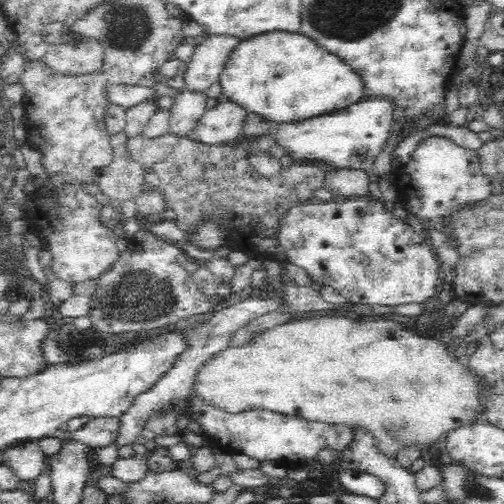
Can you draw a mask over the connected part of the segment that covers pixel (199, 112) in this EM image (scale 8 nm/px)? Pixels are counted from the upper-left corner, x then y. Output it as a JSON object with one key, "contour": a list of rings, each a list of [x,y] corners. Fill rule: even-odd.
{"contour":[[[185,90],[173,98],[169,132],[189,138],[189,132],[206,112],[206,99],[205,92],[191,92],[190,90]]]}

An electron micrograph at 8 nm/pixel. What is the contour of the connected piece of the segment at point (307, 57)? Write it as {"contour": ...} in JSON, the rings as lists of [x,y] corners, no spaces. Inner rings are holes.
{"contour":[[[267,32],[247,39],[230,54],[218,80],[226,100],[234,101],[246,111],[259,114],[273,123],[291,123],[326,114],[334,114],[366,97],[364,81],[350,65],[334,54],[330,54],[315,40],[303,34],[291,32]]]}

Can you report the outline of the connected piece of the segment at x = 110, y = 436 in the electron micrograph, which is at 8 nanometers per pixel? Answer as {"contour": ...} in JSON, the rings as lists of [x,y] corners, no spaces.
{"contour":[[[95,417],[88,420],[79,430],[71,432],[70,438],[92,448],[104,448],[116,444],[120,432],[119,418]]]}

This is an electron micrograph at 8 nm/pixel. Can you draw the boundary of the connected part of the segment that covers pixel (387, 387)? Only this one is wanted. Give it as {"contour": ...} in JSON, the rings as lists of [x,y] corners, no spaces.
{"contour":[[[344,316],[302,318],[302,320],[286,322],[274,326],[274,328],[260,331],[254,335],[250,343],[235,348],[226,348],[220,353],[214,354],[213,358],[198,370],[193,388],[196,389],[196,394],[208,403],[231,414],[252,411],[254,408],[264,408],[266,411],[276,412],[283,416],[299,417],[314,423],[343,425],[354,429],[354,431],[367,433],[373,438],[374,446],[380,454],[383,454],[386,458],[396,458],[406,448],[418,448],[418,450],[434,448],[434,446],[438,446],[440,438],[444,438],[450,432],[479,422],[479,417],[485,415],[487,410],[482,398],[488,398],[488,392],[492,390],[492,385],[482,375],[472,371],[468,364],[462,364],[454,356],[454,348],[450,346],[451,343],[446,338],[422,334],[422,332],[425,331],[416,330],[416,332],[412,332],[412,330],[406,330],[404,326],[400,326],[392,320],[350,320],[350,318],[344,318]]]}

